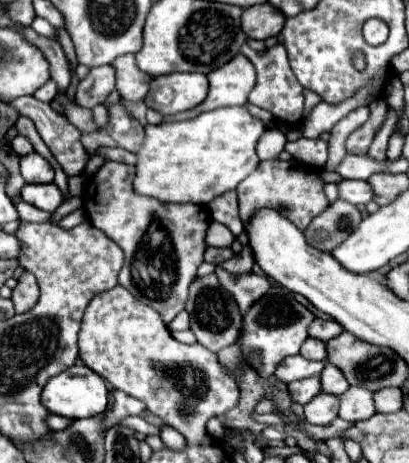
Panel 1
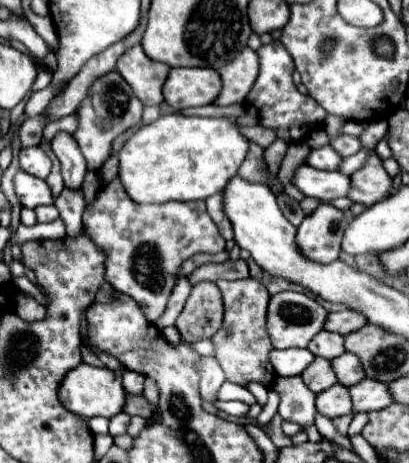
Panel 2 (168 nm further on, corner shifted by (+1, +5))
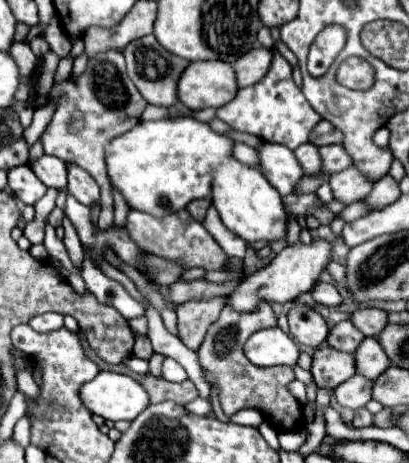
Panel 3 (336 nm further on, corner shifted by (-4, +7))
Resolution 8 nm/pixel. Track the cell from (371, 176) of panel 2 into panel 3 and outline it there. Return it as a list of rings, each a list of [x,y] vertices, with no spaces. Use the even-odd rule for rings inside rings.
[[[347,168],[347,170],[333,174],[329,178],[329,184],[331,184],[335,200],[343,204],[353,204],[353,202],[363,200],[373,188],[371,182],[357,168]]]

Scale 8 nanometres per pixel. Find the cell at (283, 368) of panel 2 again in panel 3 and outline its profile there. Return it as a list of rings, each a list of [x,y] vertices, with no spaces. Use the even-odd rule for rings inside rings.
[[[279,326],[263,328],[245,342],[245,356],[257,366],[295,366],[299,346]]]

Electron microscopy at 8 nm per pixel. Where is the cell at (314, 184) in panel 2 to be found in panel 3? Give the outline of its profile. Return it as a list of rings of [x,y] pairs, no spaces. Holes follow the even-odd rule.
[[[263,142],[257,148],[257,158],[259,170],[269,180],[269,184],[273,184],[281,196],[291,194],[295,182],[303,176],[295,154],[285,146]]]

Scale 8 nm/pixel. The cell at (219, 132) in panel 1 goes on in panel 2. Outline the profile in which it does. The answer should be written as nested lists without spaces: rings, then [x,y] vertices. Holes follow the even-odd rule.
[[[160,116],[130,136],[116,154],[120,158],[120,180],[134,202],[206,200],[230,182],[248,154],[250,142],[240,130],[242,124],[228,118]]]

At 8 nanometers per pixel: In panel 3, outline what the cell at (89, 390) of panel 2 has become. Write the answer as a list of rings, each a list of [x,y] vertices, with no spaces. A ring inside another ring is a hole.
[[[99,372],[91,382],[83,384],[81,398],[85,406],[105,420],[135,420],[147,406],[145,388],[125,374]]]

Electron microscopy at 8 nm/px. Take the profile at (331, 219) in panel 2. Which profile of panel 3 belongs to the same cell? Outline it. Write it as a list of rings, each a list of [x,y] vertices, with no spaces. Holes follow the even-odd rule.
[[[315,240],[309,246],[303,242],[283,248],[267,266],[259,268],[255,274],[243,278],[239,286],[227,296],[225,304],[231,306],[237,312],[255,312],[259,308],[259,302],[267,304],[285,304],[297,300],[301,294],[313,290],[319,274],[323,272],[325,264],[329,262],[331,244],[325,240]]]

